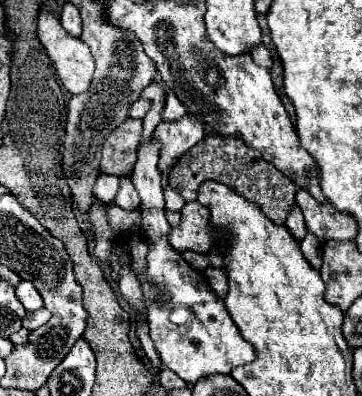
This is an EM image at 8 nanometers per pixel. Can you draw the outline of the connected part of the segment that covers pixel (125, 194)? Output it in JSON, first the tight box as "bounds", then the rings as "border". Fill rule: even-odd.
{"bounds":[115,177,139,211],"border":[[[121,177],[121,189],[115,197],[115,205],[119,205],[121,209],[127,209],[127,211],[133,211],[133,209],[139,209],[139,195],[131,183],[129,177]]]}

